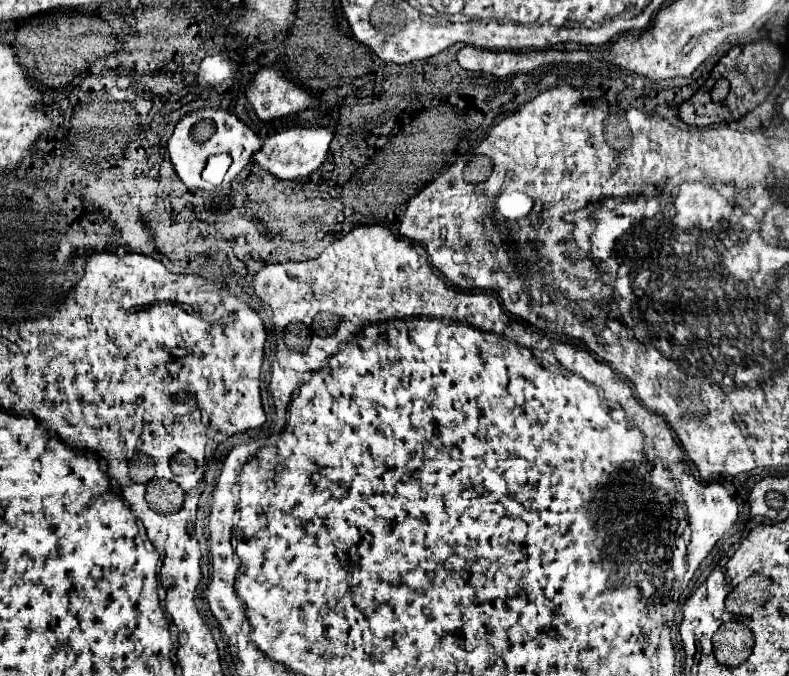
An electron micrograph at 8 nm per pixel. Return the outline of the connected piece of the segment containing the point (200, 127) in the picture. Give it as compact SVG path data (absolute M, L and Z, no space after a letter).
M213 108L193 112L193 114L185 116L183 120L179 120L173 136L167 142L167 150L169 150L175 174L189 190L201 188L201 170L203 170L209 154L219 154L219 152L235 154L235 160L243 160L243 166L237 164L235 168L243 170L245 164L251 162L251 156L253 156L253 152L257 152L257 148L261 148L261 140L257 138L257 134L251 128L247 128L231 112L213 110Z

